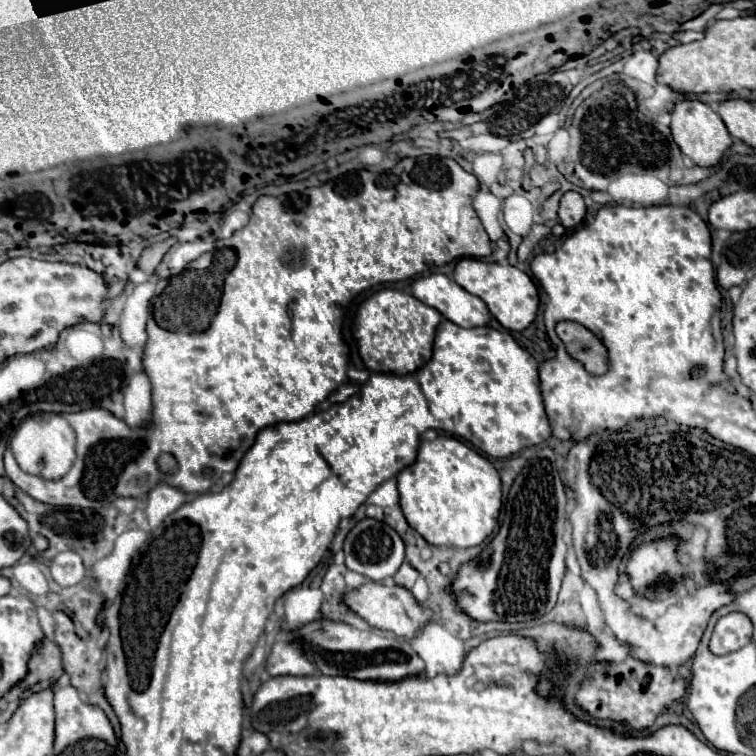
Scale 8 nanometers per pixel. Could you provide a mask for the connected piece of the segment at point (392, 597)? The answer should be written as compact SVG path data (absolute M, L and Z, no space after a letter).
M368 581L358 589L348 591L342 601L346 601L346 607L362 617L368 625L382 631L392 631L398 637L414 637L432 617L432 611L428 607L422 607L408 589L398 585L382 585L376 581Z

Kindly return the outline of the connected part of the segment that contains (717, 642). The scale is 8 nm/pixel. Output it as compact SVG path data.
M728 613L718 619L709 649L714 655L726 655L748 645L752 637L752 621L744 613Z

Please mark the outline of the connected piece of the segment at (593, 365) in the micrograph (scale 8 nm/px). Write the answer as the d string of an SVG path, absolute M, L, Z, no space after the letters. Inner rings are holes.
M560 321L556 333L566 345L568 355L582 363L590 375L604 375L608 371L608 349L590 329L574 321Z

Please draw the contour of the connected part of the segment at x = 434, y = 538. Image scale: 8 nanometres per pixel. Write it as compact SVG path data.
M440 435L434 441L422 441L416 463L398 473L400 507L406 515L408 525L418 531L430 545L442 547L474 547L480 545L496 527L498 513L502 507L502 491L498 471L488 459L476 453L472 447L455 437Z

